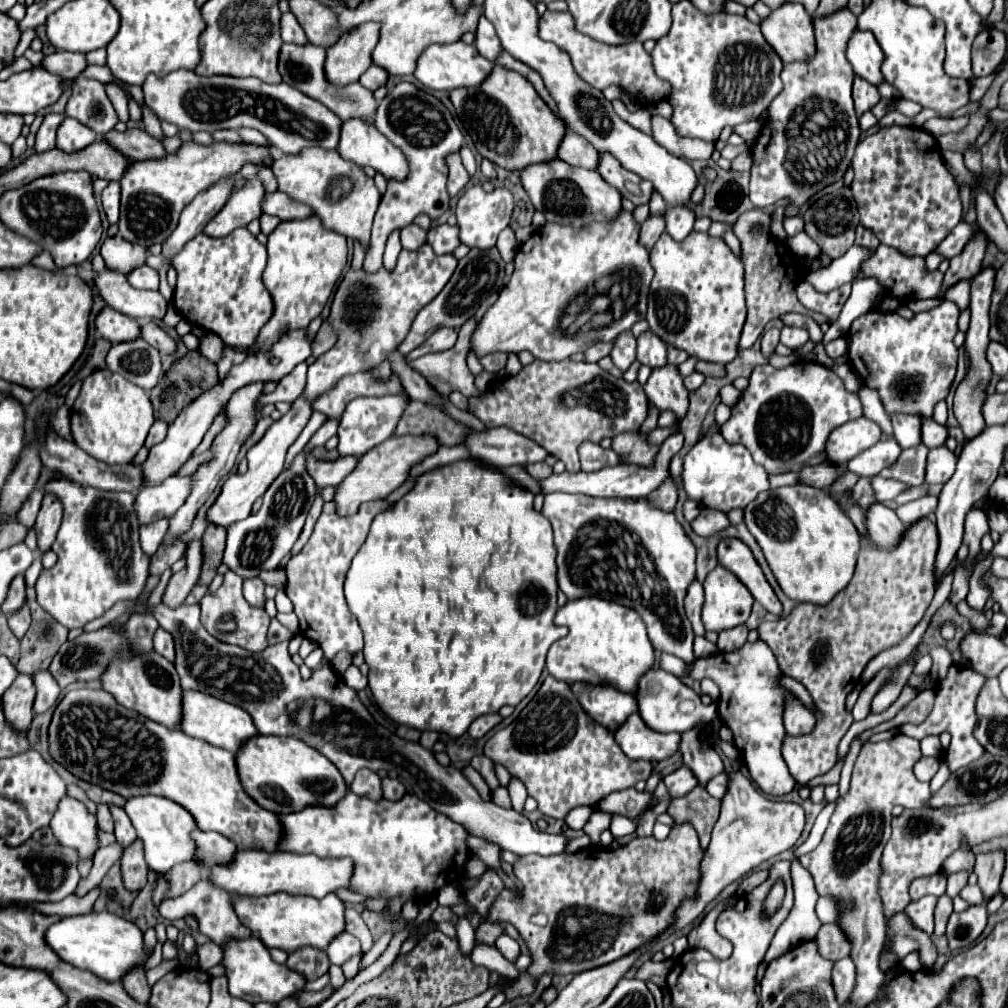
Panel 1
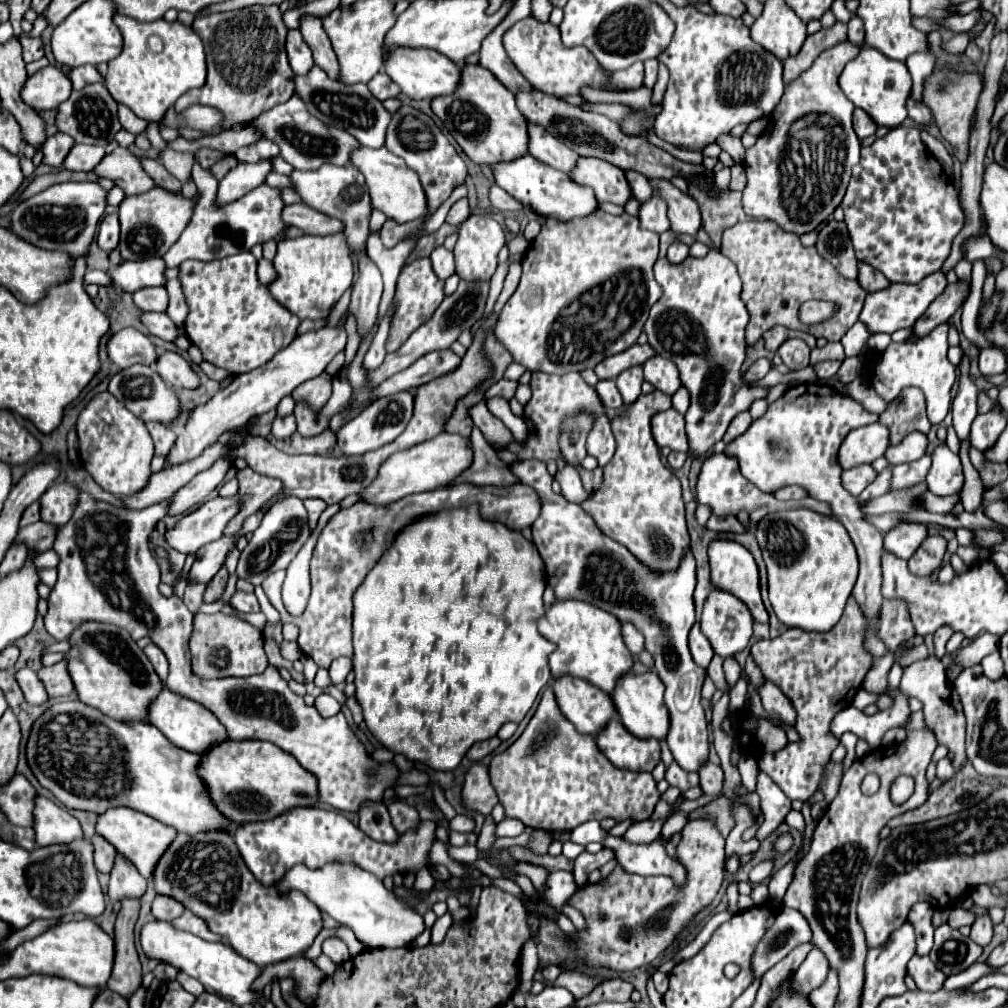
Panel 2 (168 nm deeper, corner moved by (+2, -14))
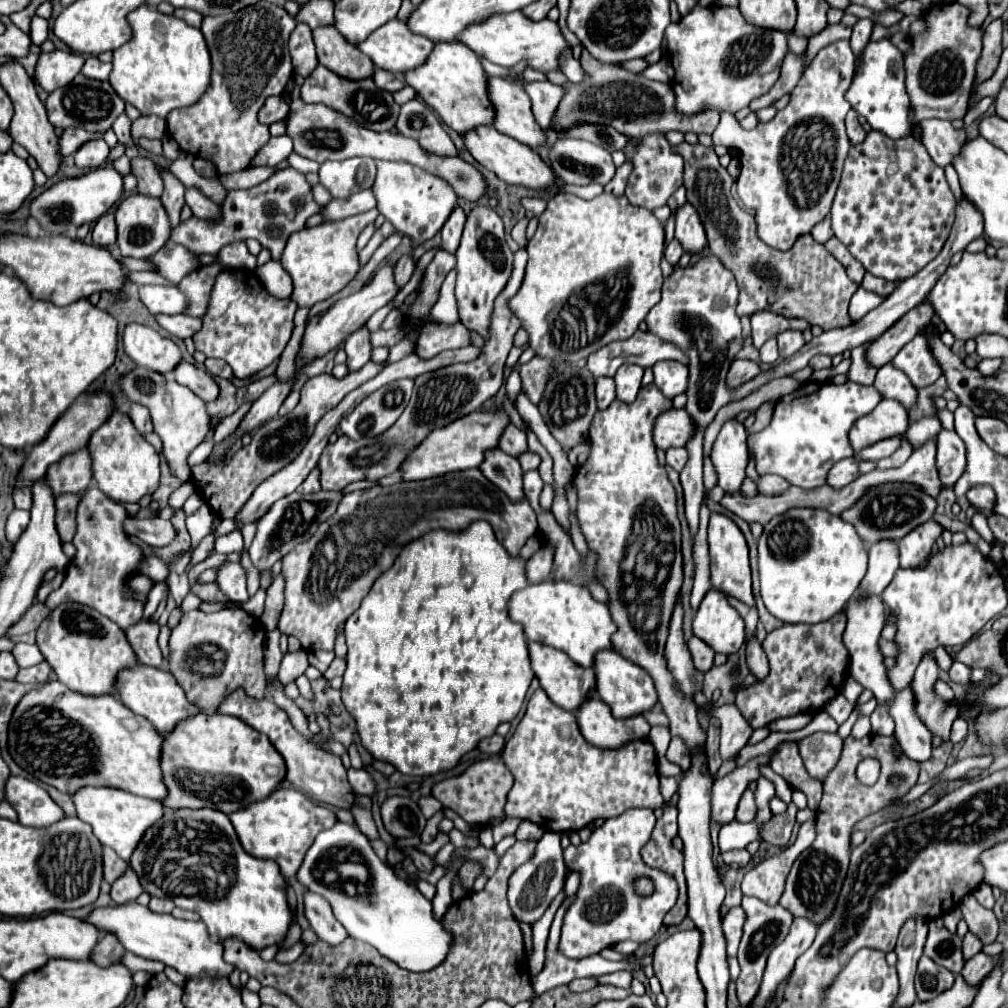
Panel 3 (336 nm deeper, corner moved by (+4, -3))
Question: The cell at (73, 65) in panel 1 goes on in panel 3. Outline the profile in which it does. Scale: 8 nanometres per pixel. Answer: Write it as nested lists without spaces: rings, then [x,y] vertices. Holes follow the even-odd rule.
[[[86,57],[86,63],[82,67],[82,75],[100,81],[106,81],[110,71],[112,71],[112,63],[102,63],[98,57]]]

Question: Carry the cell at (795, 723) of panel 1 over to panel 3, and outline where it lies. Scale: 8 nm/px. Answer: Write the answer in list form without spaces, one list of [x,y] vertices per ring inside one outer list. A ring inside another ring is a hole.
[[[746,637],[746,657],[748,657],[750,673],[756,675],[758,681],[762,681],[766,677],[766,671],[770,671],[770,669],[768,669],[768,663],[766,663],[764,649],[762,649],[762,645],[756,637]]]

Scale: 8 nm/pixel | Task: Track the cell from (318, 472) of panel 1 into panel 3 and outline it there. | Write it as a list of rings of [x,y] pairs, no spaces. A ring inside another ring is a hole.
[[[520,249],[514,255],[514,271],[512,271],[510,283],[506,285],[506,291],[502,291],[502,295],[494,303],[490,339],[484,343],[482,355],[470,363],[454,363],[454,365],[442,367],[438,371],[418,375],[410,403],[406,405],[400,419],[382,435],[378,435],[374,439],[360,439],[360,441],[352,441],[350,437],[340,435],[336,443],[328,443],[318,461],[318,467],[322,471],[322,475],[320,475],[322,489],[336,491],[336,489],[344,489],[346,485],[360,481],[360,479],[378,481],[386,475],[392,475],[394,471],[400,469],[400,465],[404,463],[408,453],[412,453],[434,429],[446,427],[448,423],[476,411],[484,401],[488,401],[490,397],[494,397],[498,393],[498,389],[504,383],[506,357],[514,345],[514,335],[520,329],[520,319],[512,315],[512,311],[508,309],[508,301],[518,293],[518,289],[522,285],[526,263],[528,263],[528,253],[526,253],[526,249]]]

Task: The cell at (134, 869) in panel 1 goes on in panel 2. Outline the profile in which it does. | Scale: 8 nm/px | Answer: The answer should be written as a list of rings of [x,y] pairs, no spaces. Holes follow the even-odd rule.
[[[122,898],[116,920],[116,962],[108,988],[120,996],[134,994],[142,984],[142,966],[134,946],[134,926],[140,912],[140,898]]]

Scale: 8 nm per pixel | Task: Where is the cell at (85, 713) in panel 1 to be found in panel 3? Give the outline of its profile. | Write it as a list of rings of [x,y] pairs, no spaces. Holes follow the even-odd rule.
[[[60,681],[42,683],[36,689],[28,691],[18,705],[14,707],[10,725],[8,725],[8,749],[18,767],[34,775],[38,781],[56,787],[62,793],[74,793],[78,787],[118,787],[148,799],[164,799],[166,785],[162,783],[160,771],[160,753],[162,735],[146,723],[146,719],[122,707],[114,695],[82,695]]]

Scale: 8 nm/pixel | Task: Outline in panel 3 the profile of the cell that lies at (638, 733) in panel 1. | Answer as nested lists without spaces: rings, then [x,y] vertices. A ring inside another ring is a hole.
[[[588,697],[582,701],[574,715],[584,739],[602,749],[614,749],[622,743],[644,739],[650,731],[650,725],[642,715],[614,719],[610,715],[610,707],[606,707],[606,703],[598,697]]]

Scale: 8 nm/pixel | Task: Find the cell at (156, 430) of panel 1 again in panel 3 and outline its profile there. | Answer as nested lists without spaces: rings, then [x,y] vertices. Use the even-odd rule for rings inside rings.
[[[132,403],[130,411],[128,411],[128,417],[130,417],[130,421],[134,423],[134,427],[138,431],[142,431],[142,433],[150,433],[152,431],[152,427],[150,427],[150,413],[148,413],[148,409],[144,405]]]

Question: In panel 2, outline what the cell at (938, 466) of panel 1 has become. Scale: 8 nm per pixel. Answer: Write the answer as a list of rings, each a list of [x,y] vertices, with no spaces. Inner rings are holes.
[[[946,444],[932,452],[932,468],[926,476],[928,490],[938,496],[952,496],[962,490],[964,474],[958,454],[954,454]]]

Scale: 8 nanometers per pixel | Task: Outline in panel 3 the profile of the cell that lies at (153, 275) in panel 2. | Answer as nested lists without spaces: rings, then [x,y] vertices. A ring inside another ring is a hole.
[[[168,241],[154,257],[152,261],[158,267],[158,273],[166,277],[172,283],[180,283],[186,275],[196,271],[200,265],[200,259],[196,253],[188,251],[184,245],[178,245],[174,241]]]

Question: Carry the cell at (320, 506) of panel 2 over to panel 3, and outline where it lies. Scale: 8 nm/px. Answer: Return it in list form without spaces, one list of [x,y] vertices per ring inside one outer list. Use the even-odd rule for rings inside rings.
[[[314,467],[312,471],[310,471],[310,475],[306,477],[306,481],[296,489],[298,493],[314,493],[314,491],[318,491],[320,489],[320,471],[318,471],[318,467]]]

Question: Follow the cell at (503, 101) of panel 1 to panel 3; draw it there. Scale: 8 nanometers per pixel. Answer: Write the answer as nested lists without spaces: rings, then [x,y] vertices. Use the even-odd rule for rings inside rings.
[[[434,43],[434,49],[422,67],[404,73],[406,85],[414,87],[418,95],[442,117],[442,121],[456,133],[466,133],[480,125],[490,125],[494,119],[494,109],[486,99],[486,73],[480,65],[478,55],[466,45],[454,43]]]

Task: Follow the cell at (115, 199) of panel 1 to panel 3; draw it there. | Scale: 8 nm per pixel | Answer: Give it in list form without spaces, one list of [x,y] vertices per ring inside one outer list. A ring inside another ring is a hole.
[[[106,213],[96,221],[96,225],[92,227],[92,239],[94,245],[100,247],[110,247],[116,243],[116,223],[112,213]]]

